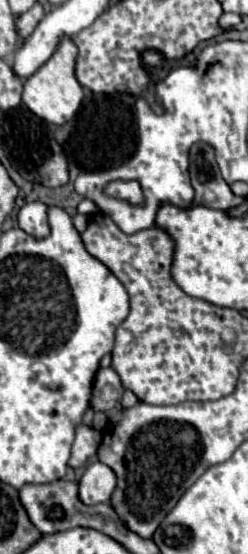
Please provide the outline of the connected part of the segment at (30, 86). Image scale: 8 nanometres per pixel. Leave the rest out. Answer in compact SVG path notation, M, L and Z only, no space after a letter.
M64 37L56 49L56 53L32 75L24 81L24 95L22 101L26 103L26 107L38 115L40 119L44 119L46 123L54 123L54 125L64 125L66 121L70 121L76 111L82 105L84 99L84 91L82 85L76 81L74 75L74 65L76 65L76 57L78 57L78 49L72 43L72 39Z

